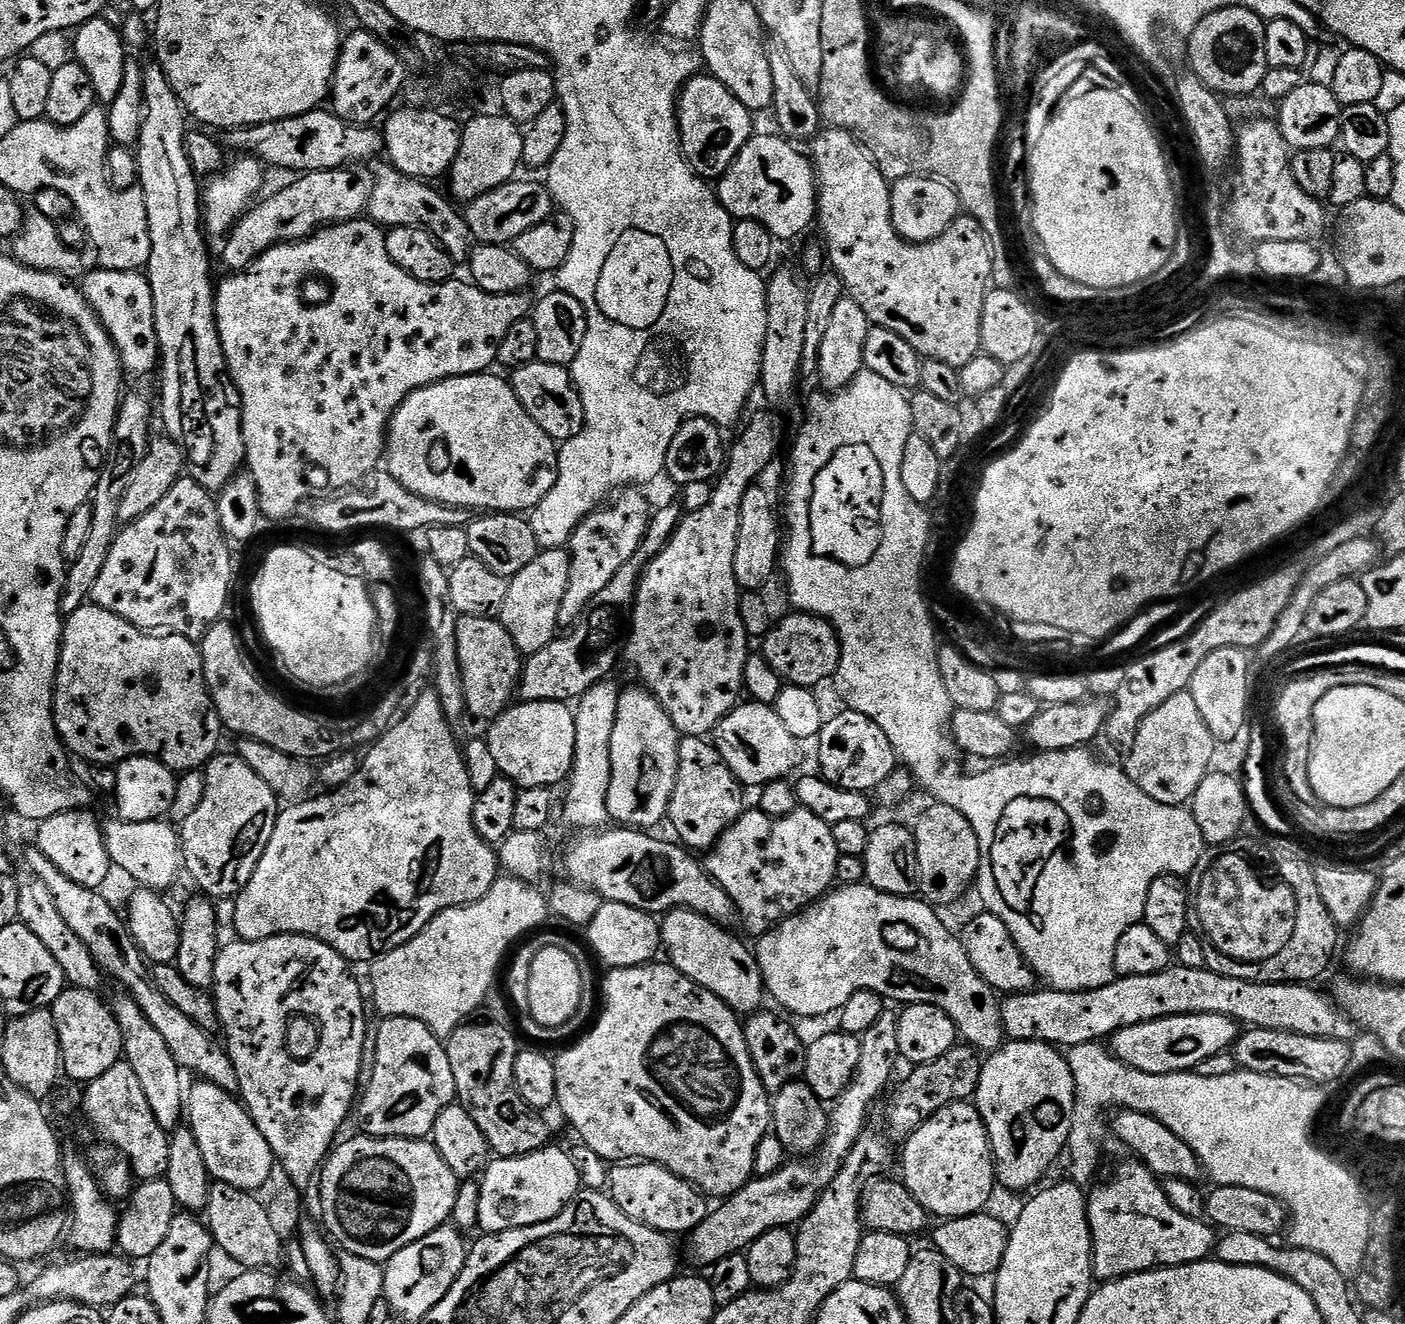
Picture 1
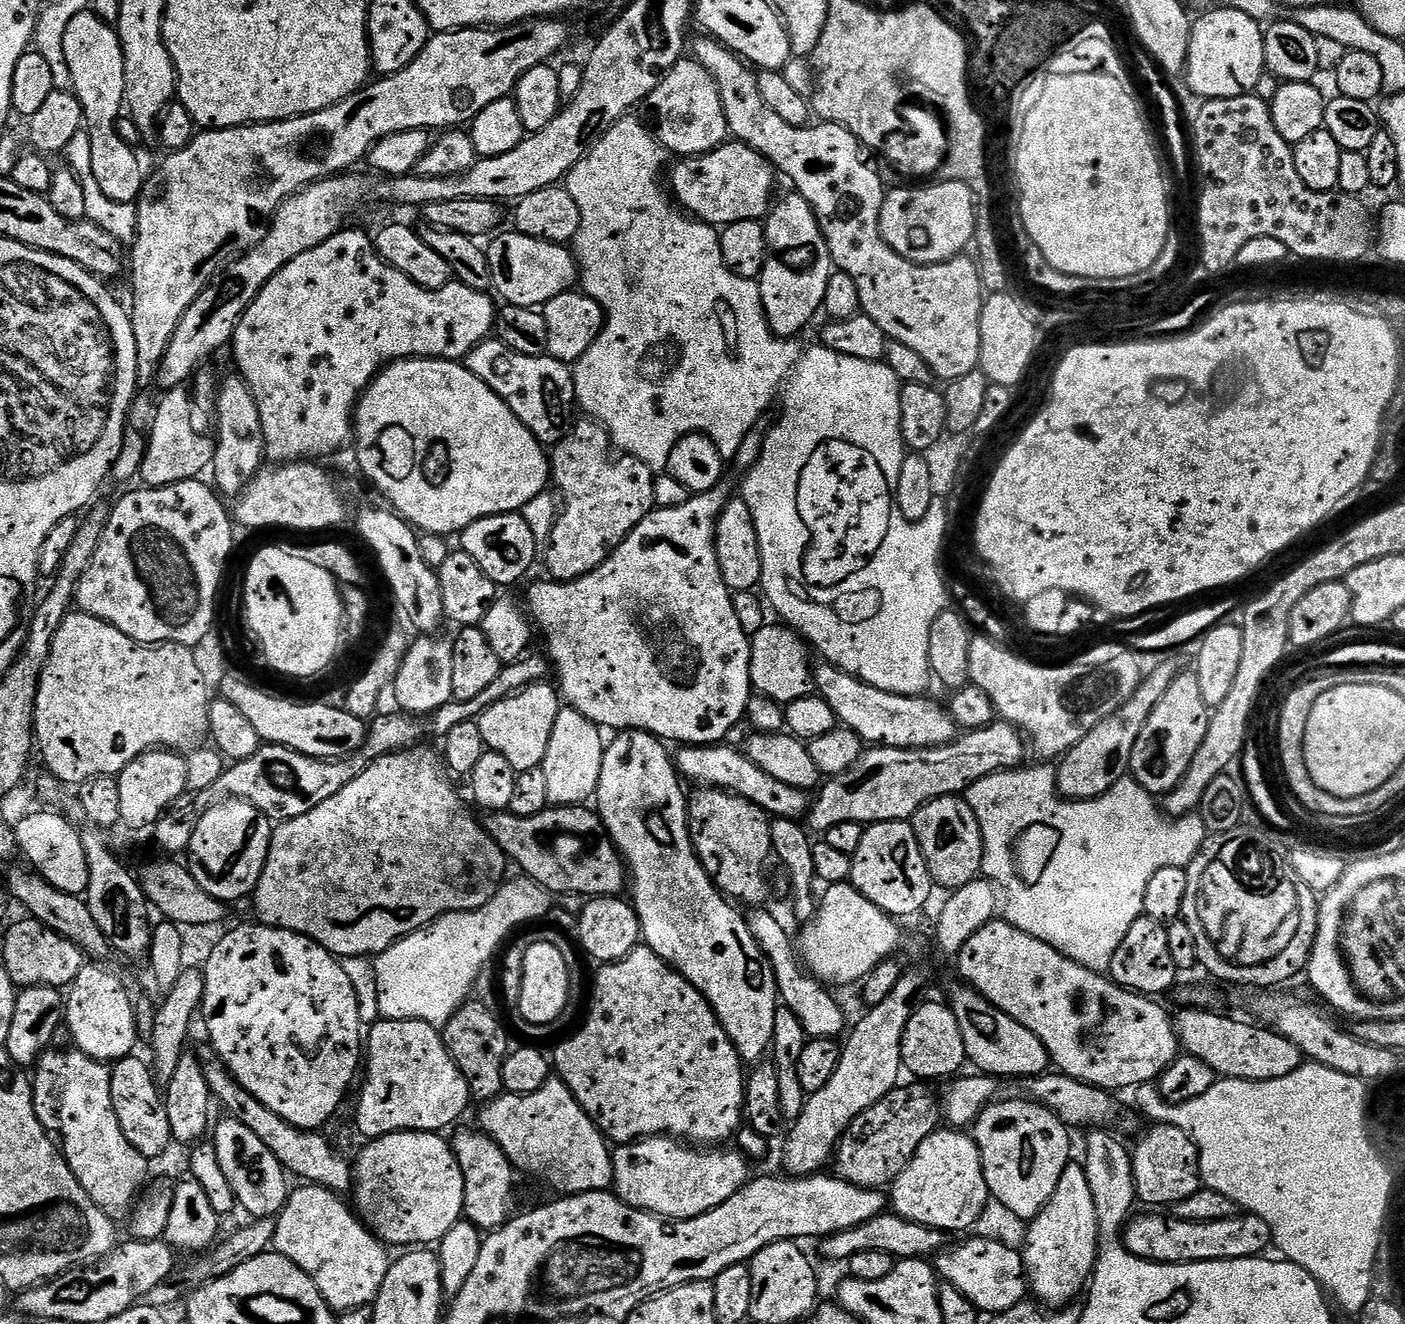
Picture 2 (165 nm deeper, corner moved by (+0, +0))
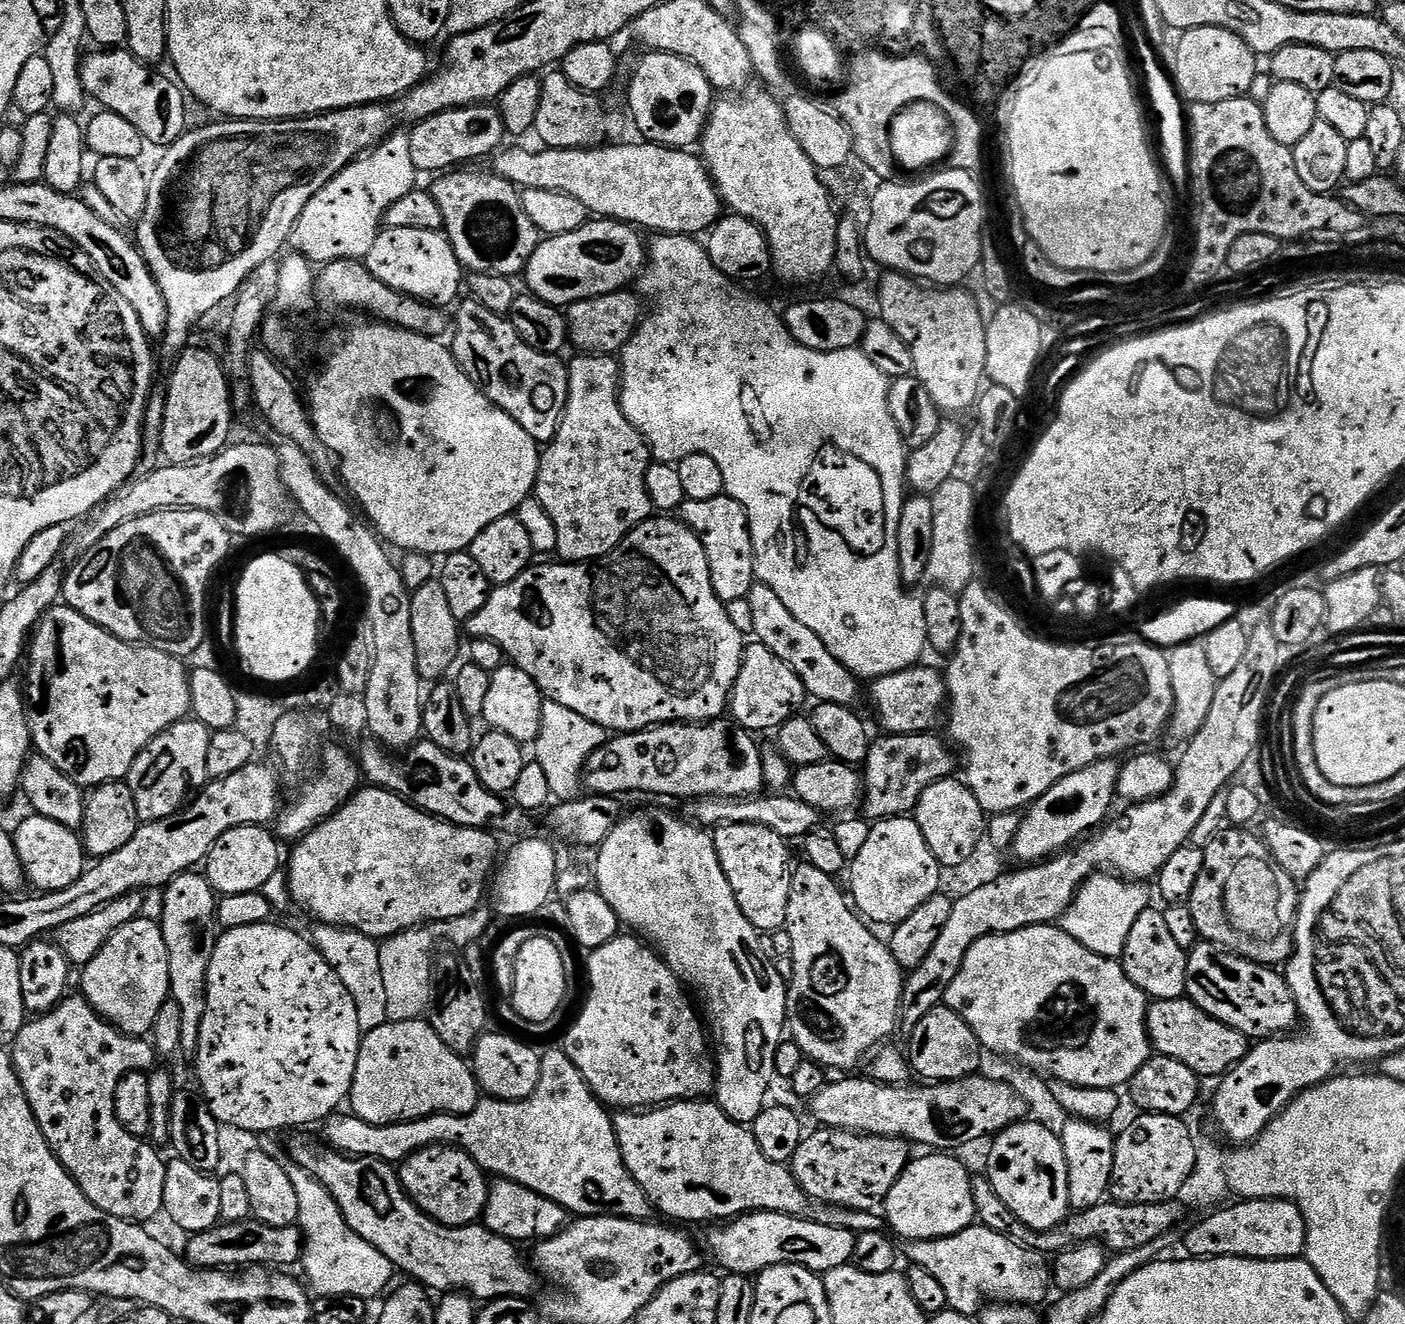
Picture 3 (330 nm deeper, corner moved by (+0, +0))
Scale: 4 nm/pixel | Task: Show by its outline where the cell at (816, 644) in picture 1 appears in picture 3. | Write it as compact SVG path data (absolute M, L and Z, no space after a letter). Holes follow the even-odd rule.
M752 642L745 647L742 666L738 670L738 678L732 687L732 695L728 698L728 712L731 719L747 732L759 734L779 729L780 725L791 720L801 711L806 701L804 683L798 674L778 654L766 650L759 642Z

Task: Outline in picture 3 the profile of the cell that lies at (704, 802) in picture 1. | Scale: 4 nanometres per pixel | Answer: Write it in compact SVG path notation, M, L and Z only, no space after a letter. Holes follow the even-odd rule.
M722 824L719 828L711 833L712 841L714 842L714 850L718 854L718 862L722 866L722 874L726 874L726 882L730 882L730 890L734 890L734 898L738 902L738 906L742 910L742 914L746 914L746 918L756 931L761 934L767 932L776 932L785 927L788 923L788 903L790 902L790 882L792 881L792 872L790 864L788 868L788 848L789 845L778 834L774 834L774 830L770 830L766 826L758 826L757 824Z

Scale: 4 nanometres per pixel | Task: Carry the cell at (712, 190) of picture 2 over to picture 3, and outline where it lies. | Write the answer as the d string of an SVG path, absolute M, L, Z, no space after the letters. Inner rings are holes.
M612 142L594 148L544 148L536 153L527 152L524 148L505 147L495 153L490 168L503 180L515 184L517 189L533 188L570 194L570 198L578 198L578 202L582 202L582 206L586 206L593 217L621 220L623 224L633 225L640 230L649 228L652 234L696 238L707 233L721 219L720 192L712 181L707 164L695 151L665 148L663 144L651 142L624 143Z

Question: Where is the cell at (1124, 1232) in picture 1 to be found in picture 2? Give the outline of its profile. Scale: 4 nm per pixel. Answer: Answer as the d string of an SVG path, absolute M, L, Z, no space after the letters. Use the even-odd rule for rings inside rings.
M1238 1214L1222 1222L1196 1224L1193 1220L1178 1220L1164 1216L1140 1216L1123 1230L1124 1246L1133 1257L1157 1264L1191 1264L1197 1260L1237 1260L1260 1256L1272 1244L1272 1231L1262 1218Z

